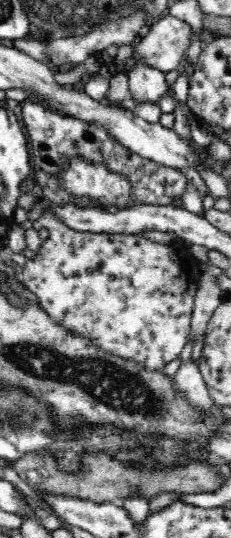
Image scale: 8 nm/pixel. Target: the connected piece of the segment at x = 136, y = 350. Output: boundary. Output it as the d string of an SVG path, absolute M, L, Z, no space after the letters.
M48 207L43 210L42 216L33 222L33 228L48 230L48 237L44 238L44 244L39 250L39 257L30 259L26 268L23 269L22 282L34 292L41 301L42 310L64 331L78 335L90 342L90 346L104 351L114 358L122 358L123 362L134 363L134 366L141 370L154 372L162 370L172 360L178 360L182 348L186 346L189 332L191 331L191 318L195 307L195 294L199 287L199 276L201 275L202 264L187 250L184 244L172 242L160 244L140 235L108 234L94 232L80 232L78 229L70 228L65 223L65 217L61 216L58 207Z

